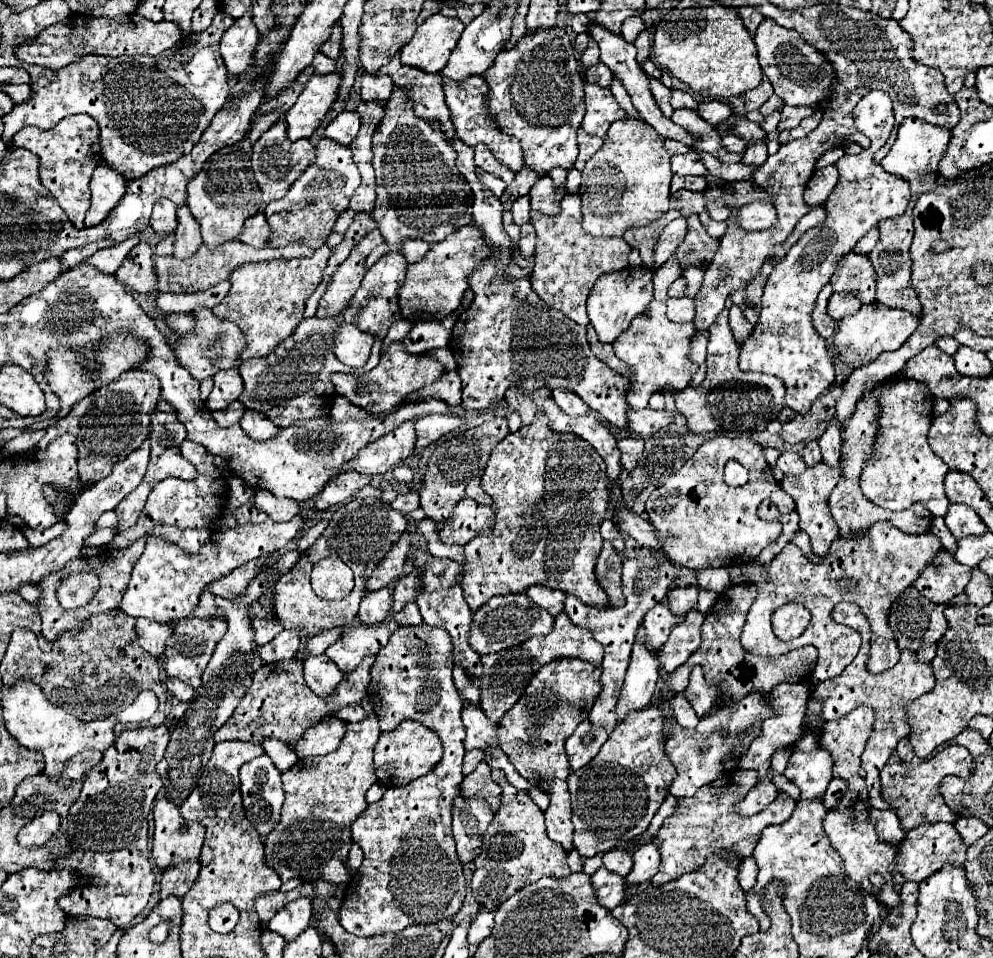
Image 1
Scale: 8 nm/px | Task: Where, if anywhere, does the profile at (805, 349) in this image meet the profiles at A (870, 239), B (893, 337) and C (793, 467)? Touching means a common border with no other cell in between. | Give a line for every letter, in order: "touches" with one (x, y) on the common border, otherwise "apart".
A: touches (861, 236)
B: touches (829, 348)
C: apart

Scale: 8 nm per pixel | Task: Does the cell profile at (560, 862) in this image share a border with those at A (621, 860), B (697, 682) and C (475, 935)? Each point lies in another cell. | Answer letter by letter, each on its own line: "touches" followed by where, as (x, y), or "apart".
A: apart
B: apart
C: touches (487, 909)

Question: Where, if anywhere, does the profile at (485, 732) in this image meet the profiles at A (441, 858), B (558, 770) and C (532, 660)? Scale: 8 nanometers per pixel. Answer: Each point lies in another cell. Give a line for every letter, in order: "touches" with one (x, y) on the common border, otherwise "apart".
A: touches (462, 723)
B: touches (497, 735)
C: touches (486, 715)

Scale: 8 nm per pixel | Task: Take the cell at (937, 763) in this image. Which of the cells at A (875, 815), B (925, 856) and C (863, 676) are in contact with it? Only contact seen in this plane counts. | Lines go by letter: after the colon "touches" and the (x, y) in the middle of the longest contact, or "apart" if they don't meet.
A: touches (898, 819)
B: touches (930, 823)
C: touches (880, 787)

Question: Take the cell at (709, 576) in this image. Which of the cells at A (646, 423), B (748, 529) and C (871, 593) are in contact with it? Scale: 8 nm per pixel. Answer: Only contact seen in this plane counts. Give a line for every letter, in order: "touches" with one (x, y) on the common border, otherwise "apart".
A: apart
B: touches (712, 567)
C: touches (729, 575)

